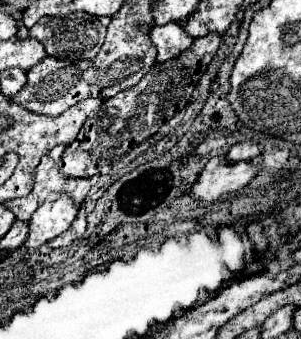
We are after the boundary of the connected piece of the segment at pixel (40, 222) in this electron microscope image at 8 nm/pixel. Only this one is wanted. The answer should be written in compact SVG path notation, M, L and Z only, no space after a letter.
M61 193L49 195L49 199L45 199L45 203L41 203L33 213L29 221L29 235L23 247L37 249L45 241L65 233L71 221L77 217L77 211L79 207L75 207L71 199L67 199L67 195L61 195Z

